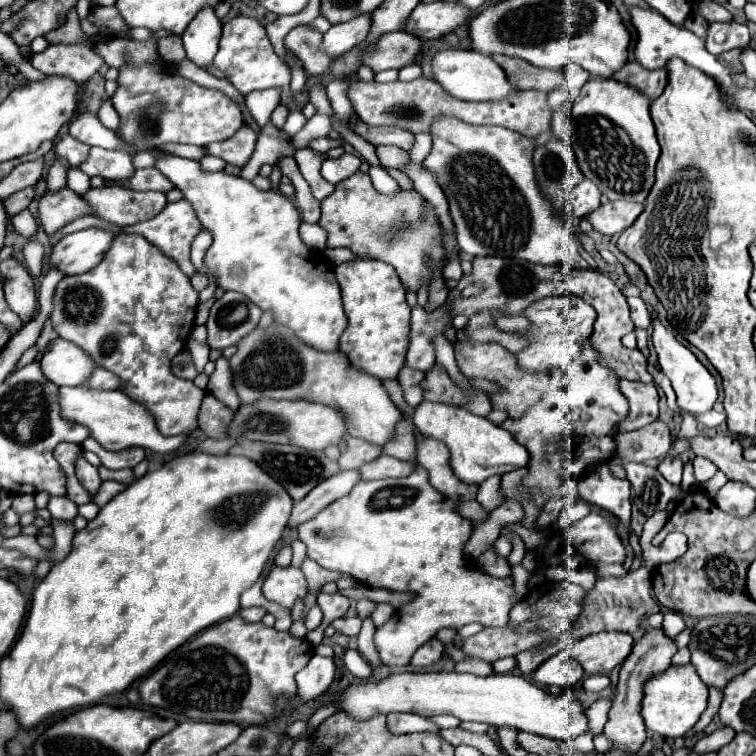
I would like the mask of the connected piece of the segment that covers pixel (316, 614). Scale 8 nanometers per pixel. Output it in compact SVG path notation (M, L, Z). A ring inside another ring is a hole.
M312 606L305 618L305 626L308 631L316 630L322 622L322 610L318 606Z

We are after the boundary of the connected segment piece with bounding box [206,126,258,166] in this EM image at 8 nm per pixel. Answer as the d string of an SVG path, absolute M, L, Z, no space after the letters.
M242 126L234 138L230 140L224 140L224 142L214 142L214 144L208 144L206 150L208 154L212 156L220 156L224 158L228 164L234 164L234 166L244 166L252 152L254 152L254 146L256 146L256 132L250 128L250 126Z

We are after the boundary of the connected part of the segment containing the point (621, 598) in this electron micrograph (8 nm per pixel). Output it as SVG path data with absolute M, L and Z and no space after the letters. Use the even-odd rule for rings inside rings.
M644 566L634 572L628 572L624 578L598 578L596 588L588 592L586 596L584 612L574 624L574 630L570 630L572 640L580 640L580 638L586 638L588 634L596 634L602 630L618 630L618 632L628 632L628 634L638 632L646 624L648 616L660 610L654 598L650 602L650 592L652 592L650 578L652 574Z

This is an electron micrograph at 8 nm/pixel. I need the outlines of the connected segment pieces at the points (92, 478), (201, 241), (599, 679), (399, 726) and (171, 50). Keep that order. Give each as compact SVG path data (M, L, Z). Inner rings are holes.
M80 456L78 462L76 462L76 476L78 476L78 480L82 482L82 486L90 492L90 496L94 498L96 492L98 492L98 488L102 486L102 480L100 480L100 476L98 476L98 468L92 466L92 464L88 464L88 462Z
M202 228L200 232L198 232L198 238L194 238L194 242L192 242L192 248L190 248L190 252L192 252L192 264L198 268L198 272L202 272L202 274L208 274L208 270L206 270L206 266L204 266L204 254L206 254L206 250L210 248L210 244L212 244L212 236L210 236L210 232L206 232L206 228Z
M586 676L582 680L582 688L588 692L602 692L610 686L610 678L608 676Z
M392 712L388 716L388 732L390 734L412 734L412 732L438 732L440 728L430 722L428 718L424 716L414 716L412 712L410 714L402 714L402 712Z
M168 36L168 38L158 40L158 52L160 52L162 60L168 64L178 64L186 58L180 36Z

